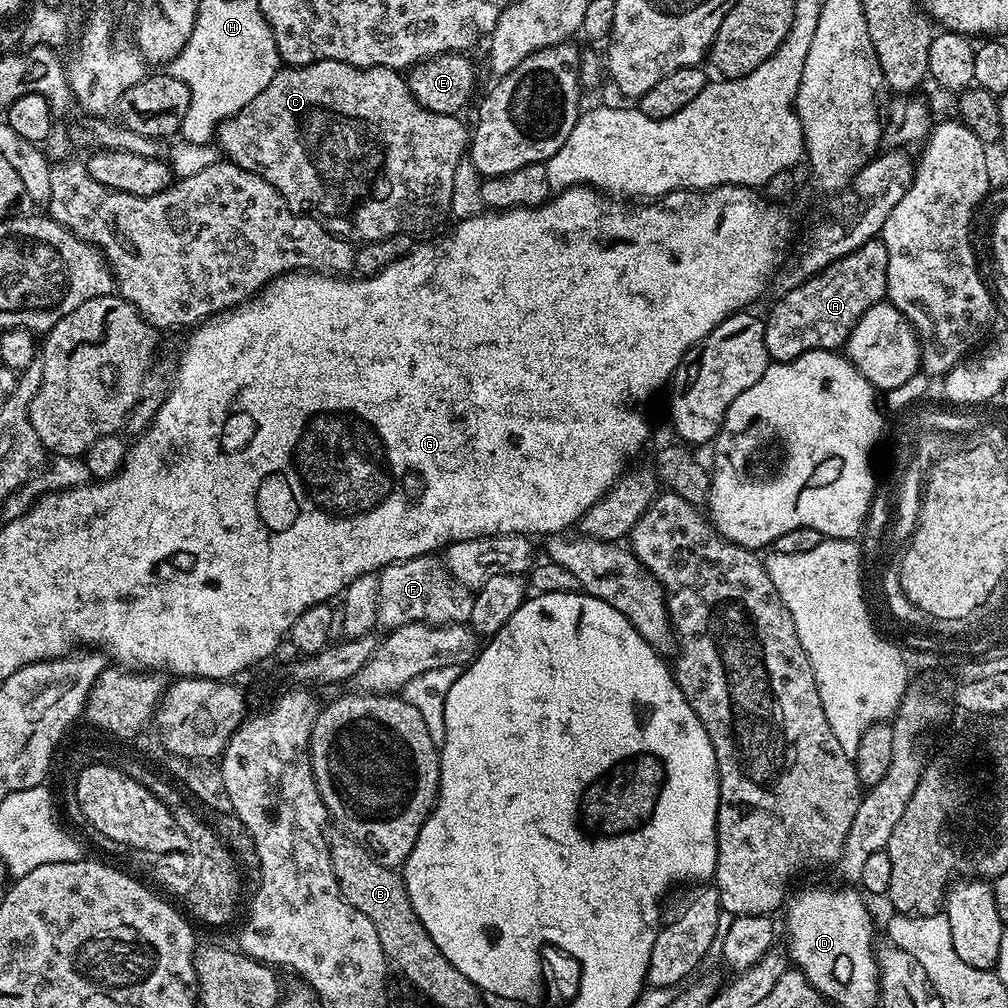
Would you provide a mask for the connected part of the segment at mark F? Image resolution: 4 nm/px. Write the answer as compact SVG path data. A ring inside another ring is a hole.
M432 554L416 556L380 569L376 576L376 622L381 629L391 630L407 624L459 624L470 620L473 593L457 586L445 568L445 561L436 558Z

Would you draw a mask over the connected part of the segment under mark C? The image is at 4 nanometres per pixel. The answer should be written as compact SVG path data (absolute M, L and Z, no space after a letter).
M319 60L313 64L281 67L260 94L255 95L246 106L242 106L237 113L221 122L215 131L214 140L221 153L231 163L270 182L270 186L274 186L274 190L282 194L282 198L295 212L315 216L333 236L338 236L341 240L367 242L388 238L399 232L417 234L416 232L422 231L423 228L430 227L435 220L449 215L454 173L460 160L466 156L466 149L470 144L469 129L464 129L460 119L459 115L434 114L423 108L414 98L414 94L410 94L407 79L395 68L359 68L341 60Z

